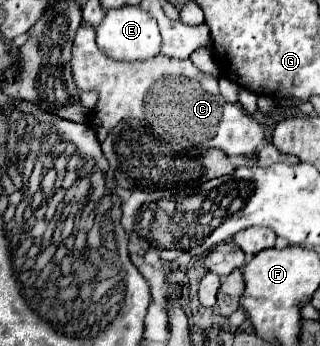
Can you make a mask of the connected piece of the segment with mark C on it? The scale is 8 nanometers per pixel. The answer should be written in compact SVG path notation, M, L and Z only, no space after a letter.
M81 26L73 40L71 70L79 90L99 94L95 108L89 112L99 142L103 142L123 118L137 118L149 124L161 138L183 148L219 148L229 156L251 156L267 144L263 128L241 104L229 104L219 94L217 78L197 70L191 60L159 54L141 62L115 62L97 48L95 30Z

